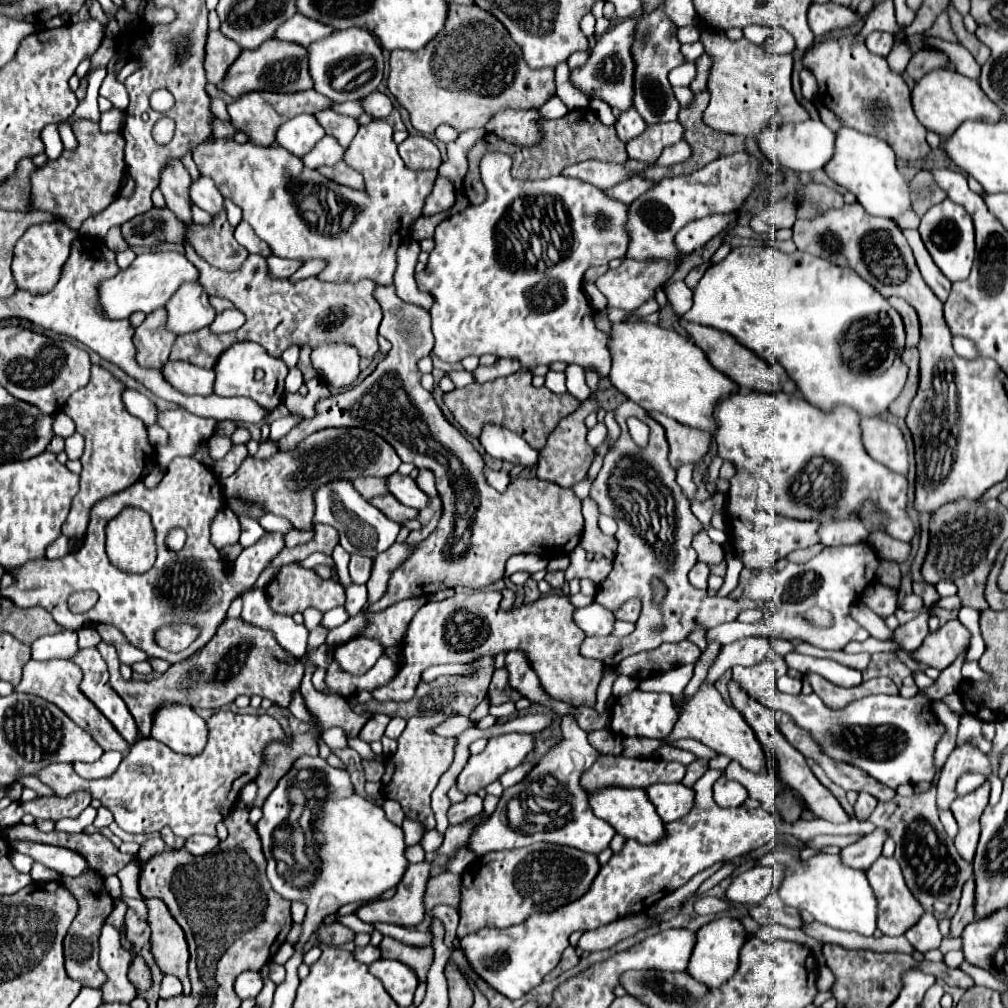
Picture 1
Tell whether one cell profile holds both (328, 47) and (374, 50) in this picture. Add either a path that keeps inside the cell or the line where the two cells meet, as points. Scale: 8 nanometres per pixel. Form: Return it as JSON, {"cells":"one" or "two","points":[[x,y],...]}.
{"cells":"one","points":[[352,45]]}

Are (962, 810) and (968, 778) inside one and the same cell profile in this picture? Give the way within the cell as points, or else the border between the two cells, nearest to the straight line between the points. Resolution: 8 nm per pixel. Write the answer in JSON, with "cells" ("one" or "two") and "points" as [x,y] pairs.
{"cells":"two","points":[[958,796],[974,792],[987,780]]}

